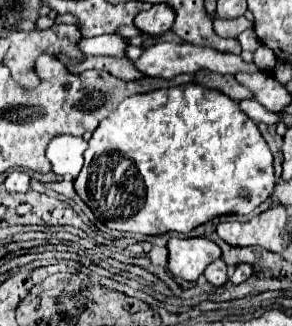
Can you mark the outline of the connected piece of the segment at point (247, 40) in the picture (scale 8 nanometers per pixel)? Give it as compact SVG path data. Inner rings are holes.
M253 28L241 33L238 36L238 40L242 50L245 51L254 52L261 45L261 42L257 38Z

